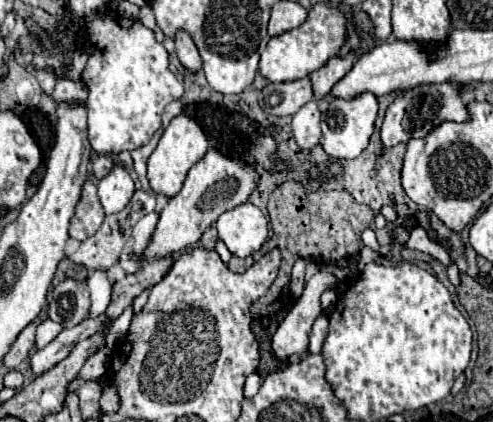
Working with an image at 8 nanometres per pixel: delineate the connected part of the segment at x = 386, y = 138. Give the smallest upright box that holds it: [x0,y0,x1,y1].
[380,84,468,148]

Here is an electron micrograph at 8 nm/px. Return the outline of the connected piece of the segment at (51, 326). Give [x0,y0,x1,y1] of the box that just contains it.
[36,320,62,348]

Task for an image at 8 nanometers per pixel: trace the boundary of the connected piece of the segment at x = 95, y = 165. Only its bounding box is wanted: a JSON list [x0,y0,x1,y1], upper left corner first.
[92,156,114,180]

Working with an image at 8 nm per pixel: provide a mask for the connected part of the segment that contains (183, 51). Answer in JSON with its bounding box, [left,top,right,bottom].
[176,32,202,74]

